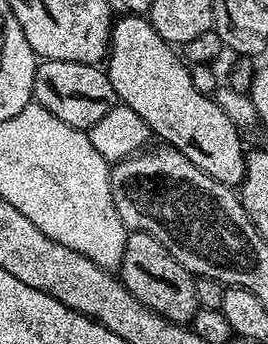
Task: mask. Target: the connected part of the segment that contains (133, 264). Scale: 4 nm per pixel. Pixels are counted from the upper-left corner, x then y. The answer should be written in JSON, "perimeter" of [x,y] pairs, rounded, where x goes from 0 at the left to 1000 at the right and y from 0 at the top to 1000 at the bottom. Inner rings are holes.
{"perimeter":[[[481,672],[440,799],[470,843],[485,843],[485,855],[500,855],[530,890],[653,942],[713,945],[731,898],[746,892],[731,852],[735,805],[698,791],[664,750],[649,750],[649,738],[634,738],[634,727],[590,703],[590,692],[541,674]]]}

